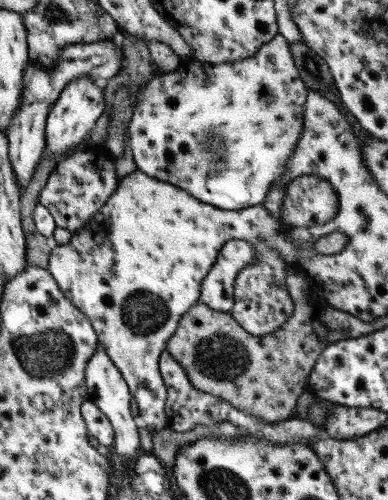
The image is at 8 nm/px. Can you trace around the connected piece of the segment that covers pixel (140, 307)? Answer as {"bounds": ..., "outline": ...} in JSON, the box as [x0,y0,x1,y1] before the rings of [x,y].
{"bounds":[47,170,299,433],"outline":[[[134,170],[125,176],[122,176],[117,180],[117,186],[113,189],[113,192],[109,194],[109,198],[105,201],[105,205],[101,206],[101,209],[97,210],[97,214],[93,214],[92,221],[87,222],[83,228],[81,228],[77,234],[73,234],[71,239],[63,245],[55,245],[52,243],[50,255],[48,257],[47,270],[51,277],[55,280],[57,287],[64,293],[64,296],[89,320],[95,332],[98,344],[101,345],[105,354],[109,357],[113,366],[119,371],[122,379],[125,381],[128,387],[130,396],[135,399],[135,407],[137,407],[137,420],[140,425],[144,426],[149,433],[159,433],[161,429],[167,427],[165,418],[164,404],[166,401],[166,389],[162,383],[158,371],[158,358],[159,355],[166,350],[165,345],[169,340],[169,337],[175,331],[179,318],[183,315],[191,306],[198,303],[200,294],[200,285],[205,275],[209,271],[209,268],[215,262],[217,252],[221,250],[221,246],[229,240],[245,240],[252,244],[257,240],[263,240],[265,244],[273,246],[273,250],[277,250],[279,258],[283,258],[287,265],[295,264],[299,262],[297,259],[297,251],[293,247],[293,243],[287,239],[285,235],[285,228],[283,228],[279,222],[277,222],[267,211],[262,204],[256,206],[241,208],[238,210],[223,210],[220,207],[209,205],[207,202],[201,203],[201,201],[193,198],[193,196],[187,194],[187,192],[175,187],[169,183],[162,182],[161,180],[151,178],[139,170]]]}

